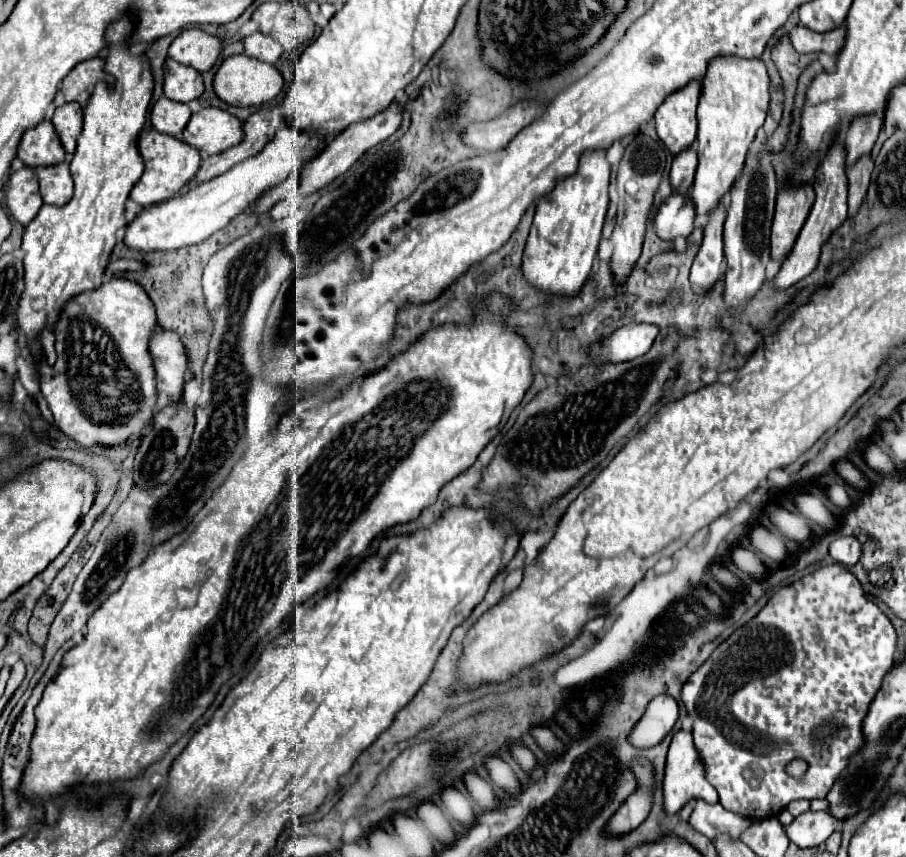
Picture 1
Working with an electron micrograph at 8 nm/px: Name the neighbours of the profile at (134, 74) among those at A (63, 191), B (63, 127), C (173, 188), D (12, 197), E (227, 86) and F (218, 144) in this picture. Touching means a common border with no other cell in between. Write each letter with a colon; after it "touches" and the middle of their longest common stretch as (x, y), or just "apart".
A: touches (73, 189)
B: touches (79, 132)
C: touches (142, 160)
D: touches (35, 216)
E: apart
F: apart

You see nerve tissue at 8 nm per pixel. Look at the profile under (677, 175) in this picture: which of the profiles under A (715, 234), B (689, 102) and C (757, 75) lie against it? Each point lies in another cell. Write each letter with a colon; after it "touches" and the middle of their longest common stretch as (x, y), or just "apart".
A: apart
B: touches (685, 149)
C: touches (696, 167)

